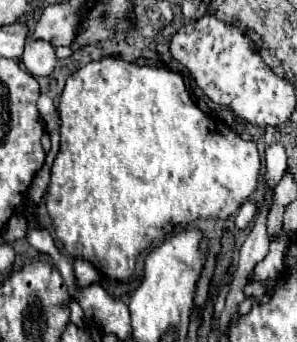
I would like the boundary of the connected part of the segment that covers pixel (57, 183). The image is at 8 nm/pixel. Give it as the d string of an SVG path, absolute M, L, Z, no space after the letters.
M102 58L96 62L86 64L84 68L76 70L64 86L64 92L60 96L60 106L58 106L58 114L60 114L60 152L54 160L52 166L52 178L50 178L50 186L48 186L48 198L46 198L46 206L48 206L48 214L52 218L54 230L58 240L62 242L62 248L68 256L78 256L84 258L88 262L92 262L92 266L98 272L104 272L108 278L114 280L128 280L136 268L136 260L138 256L158 238L164 238L166 232L174 226L174 224L184 224L184 222L176 222L180 220L180 216L186 216L186 222L194 222L198 218L228 218L232 214L238 212L238 208L242 206L242 202L256 190L258 184L258 174L260 174L260 156L256 150L256 144L252 140L242 140L230 126L226 126L220 120L212 120L208 118L192 100L190 94L184 86L184 80L178 72L172 72L168 68L150 68L150 66L136 66L130 62L124 62L120 58Z

